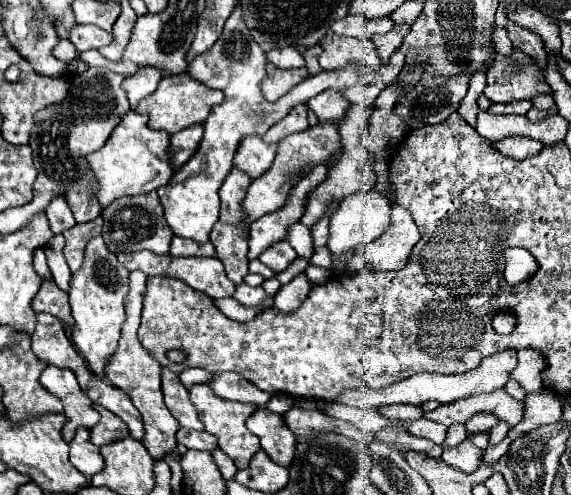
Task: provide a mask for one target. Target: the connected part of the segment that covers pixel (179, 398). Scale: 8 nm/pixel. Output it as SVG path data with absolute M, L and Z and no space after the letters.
M169 368L161 370L161 388L163 388L163 396L165 396L165 404L169 408L169 412L173 414L173 418L189 428L189 430L203 430L203 424L197 418L195 406L189 400L189 392L187 388L181 384L179 376L175 372L171 372Z

